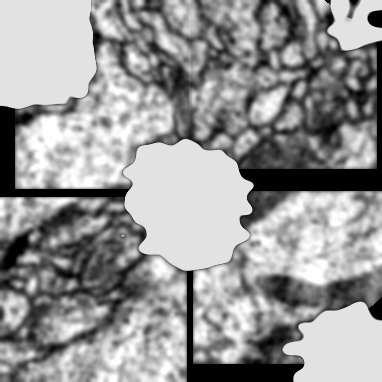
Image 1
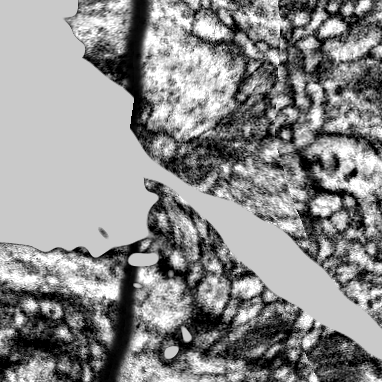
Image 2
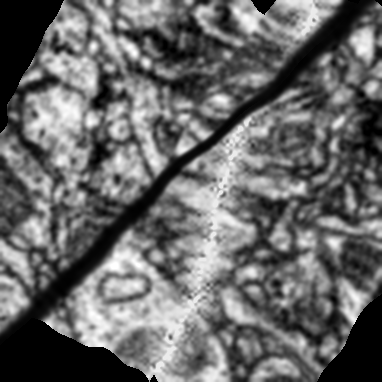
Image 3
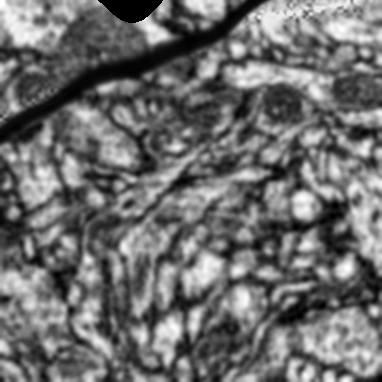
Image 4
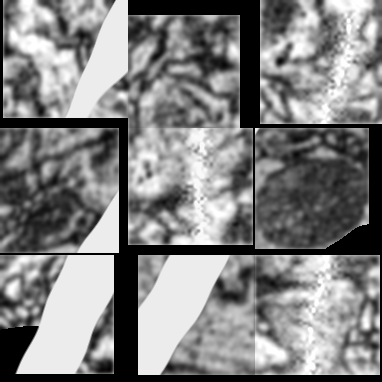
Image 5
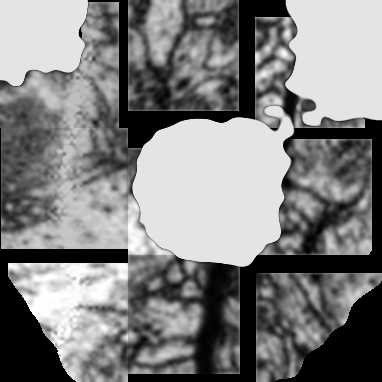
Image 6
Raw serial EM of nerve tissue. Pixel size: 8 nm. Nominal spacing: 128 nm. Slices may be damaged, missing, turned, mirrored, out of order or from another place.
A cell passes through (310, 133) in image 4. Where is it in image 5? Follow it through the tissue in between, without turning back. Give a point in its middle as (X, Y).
(303, 111)

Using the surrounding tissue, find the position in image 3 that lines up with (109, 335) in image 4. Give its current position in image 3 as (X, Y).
(345, 68)

